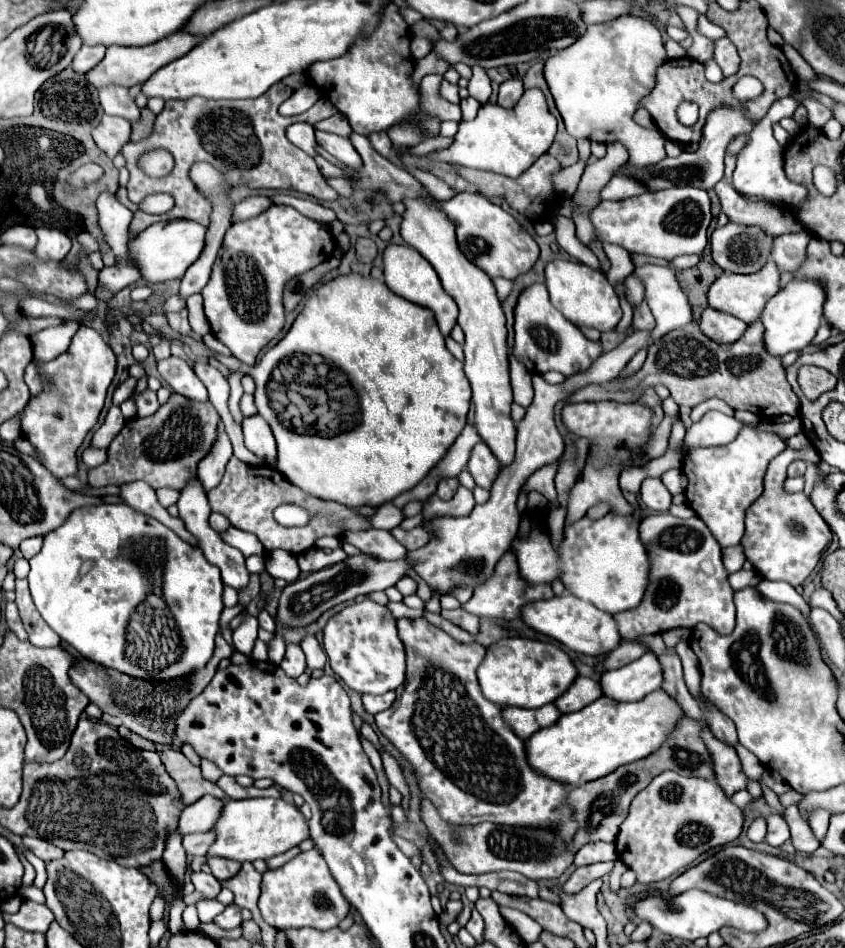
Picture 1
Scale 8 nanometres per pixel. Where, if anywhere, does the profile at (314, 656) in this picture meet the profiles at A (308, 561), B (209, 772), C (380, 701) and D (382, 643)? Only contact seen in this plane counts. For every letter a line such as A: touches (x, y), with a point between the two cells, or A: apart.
A: apart
B: apart
C: apart
D: touches (324, 652)

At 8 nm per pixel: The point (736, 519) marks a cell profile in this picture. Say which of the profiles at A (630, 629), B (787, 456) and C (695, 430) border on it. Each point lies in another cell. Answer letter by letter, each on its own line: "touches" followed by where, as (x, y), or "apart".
A: touches (710, 530)
B: touches (745, 516)
C: touches (715, 445)

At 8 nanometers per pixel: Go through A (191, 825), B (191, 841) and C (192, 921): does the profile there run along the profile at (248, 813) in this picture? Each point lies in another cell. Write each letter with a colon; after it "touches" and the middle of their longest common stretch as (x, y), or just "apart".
A: touches (220, 815)
B: touches (213, 842)
C: apart

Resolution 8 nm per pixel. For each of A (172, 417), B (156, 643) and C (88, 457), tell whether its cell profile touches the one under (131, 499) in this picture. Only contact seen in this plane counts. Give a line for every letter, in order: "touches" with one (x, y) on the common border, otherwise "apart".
A: touches (139, 480)
B: touches (161, 523)
C: apart

